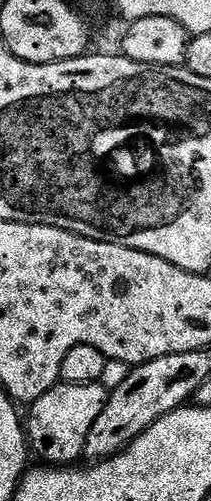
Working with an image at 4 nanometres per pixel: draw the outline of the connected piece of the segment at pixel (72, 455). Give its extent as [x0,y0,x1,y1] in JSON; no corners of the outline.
[27,383,110,467]

